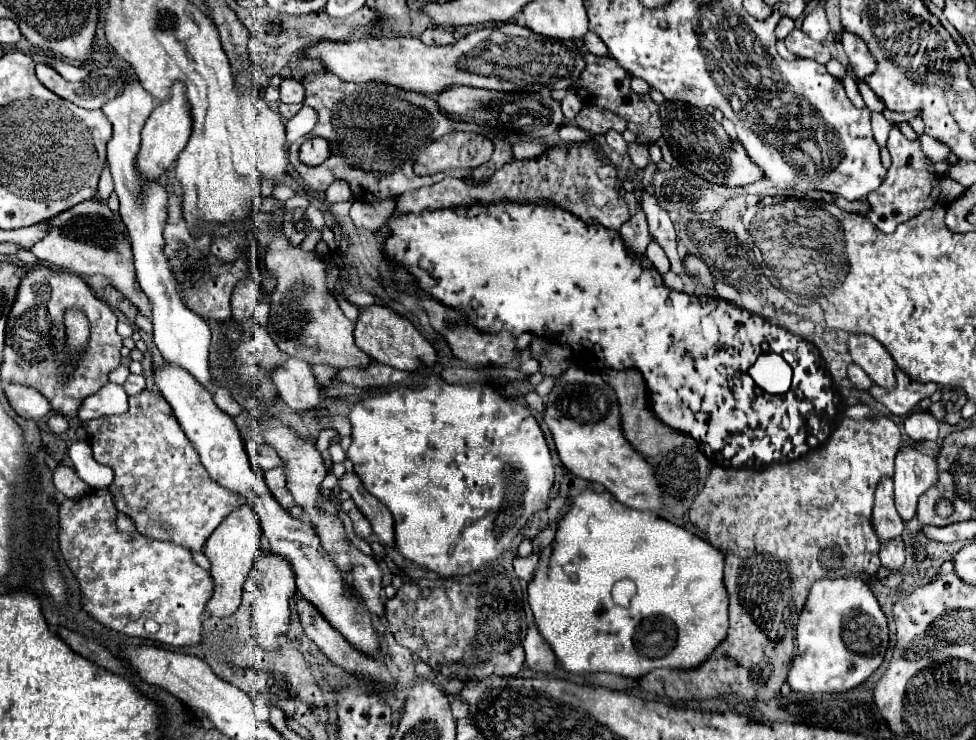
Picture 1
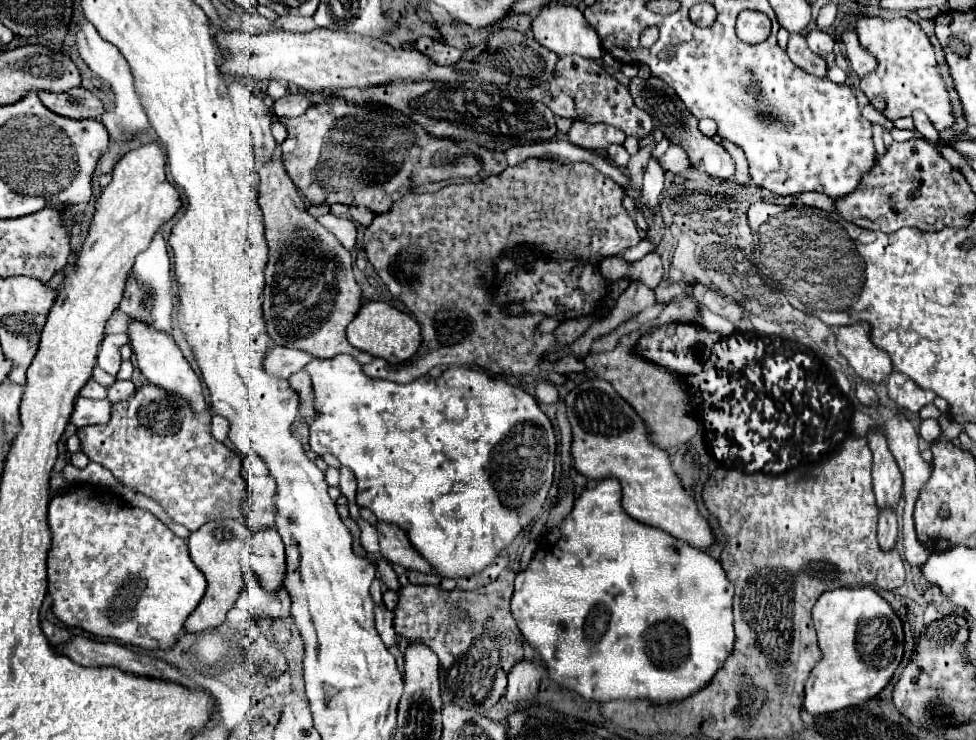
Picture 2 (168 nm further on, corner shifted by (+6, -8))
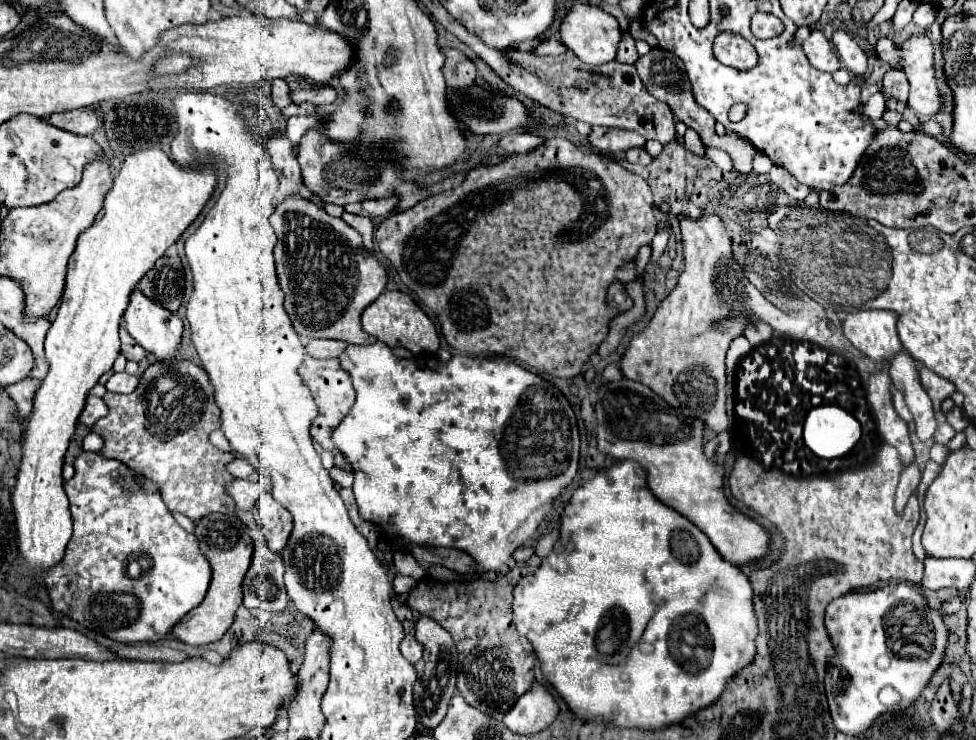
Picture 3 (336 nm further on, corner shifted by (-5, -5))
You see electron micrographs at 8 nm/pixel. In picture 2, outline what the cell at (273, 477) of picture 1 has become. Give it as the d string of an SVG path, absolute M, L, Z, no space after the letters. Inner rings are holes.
M270 476L248 478L242 512L252 532L260 526L274 526L274 480Z

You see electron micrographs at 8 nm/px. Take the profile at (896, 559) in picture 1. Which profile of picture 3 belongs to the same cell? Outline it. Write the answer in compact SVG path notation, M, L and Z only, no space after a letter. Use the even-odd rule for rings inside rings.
M911 463L909 467L905 467L901 471L901 481L899 481L897 493L895 493L895 511L897 513L901 513L905 509L909 497L915 493L915 489L919 485L919 479L921 479L921 473L915 463Z

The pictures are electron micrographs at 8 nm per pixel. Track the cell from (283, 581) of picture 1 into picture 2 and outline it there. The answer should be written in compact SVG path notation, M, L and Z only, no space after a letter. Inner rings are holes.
M260 528L250 538L250 564L256 570L260 584L266 590L282 586L282 572L286 570L284 544L276 528Z

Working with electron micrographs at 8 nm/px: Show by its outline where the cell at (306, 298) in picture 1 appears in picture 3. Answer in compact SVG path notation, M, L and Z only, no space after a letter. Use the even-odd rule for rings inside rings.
M291 195L271 215L277 235L275 265L279 285L285 291L285 311L299 335L339 339L351 345L377 341L361 329L361 313L387 285L387 273L375 257L367 257L361 235L345 221L331 217L311 199Z

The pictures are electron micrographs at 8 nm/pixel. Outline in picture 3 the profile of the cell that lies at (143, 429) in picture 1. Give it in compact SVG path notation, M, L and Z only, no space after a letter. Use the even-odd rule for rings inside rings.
M189 361L155 363L147 367L139 387L131 395L105 393L103 399L109 407L109 413L91 427L91 433L103 437L105 443L99 455L107 459L117 459L127 467L135 469L137 473L145 475L147 479L155 481L171 513L175 511L183 513L191 521L199 521L199 517L205 517L209 513L227 513L227 515L235 513L235 501L225 491L227 485L235 481L235 477L225 469L227 463L235 459L235 455L219 451L209 441L209 435L215 429L219 429L221 421L219 421L219 409L213 401L213 385L201 367Z

